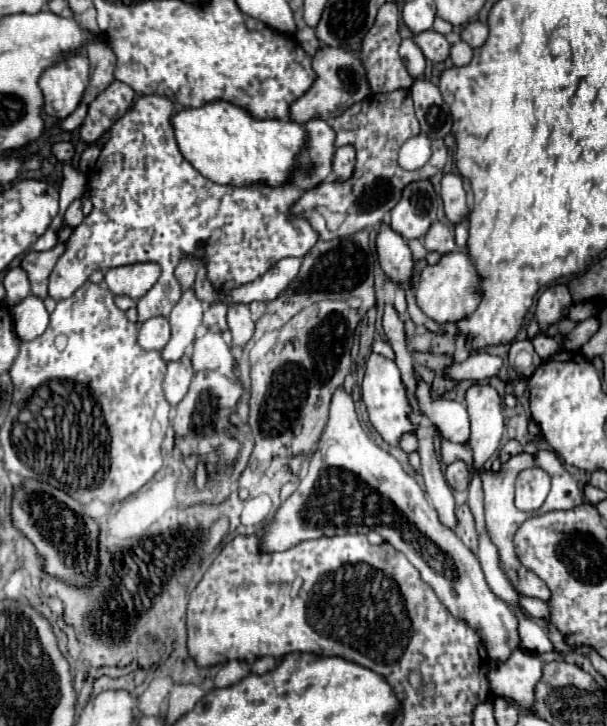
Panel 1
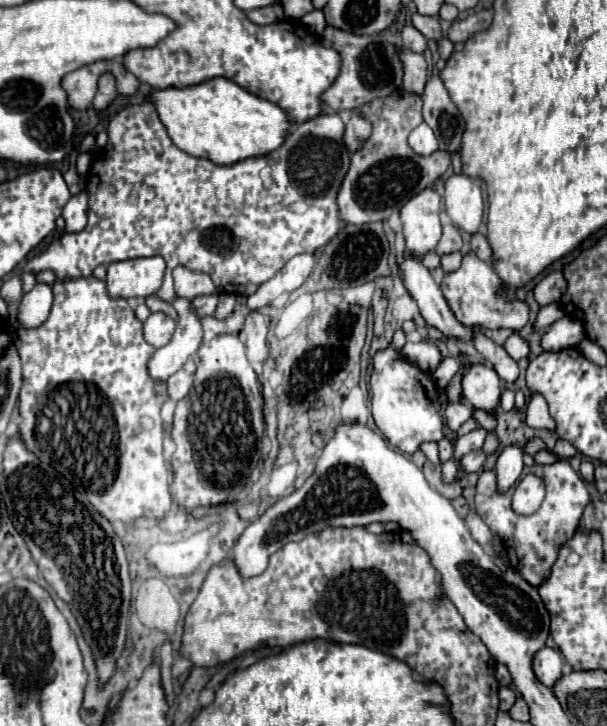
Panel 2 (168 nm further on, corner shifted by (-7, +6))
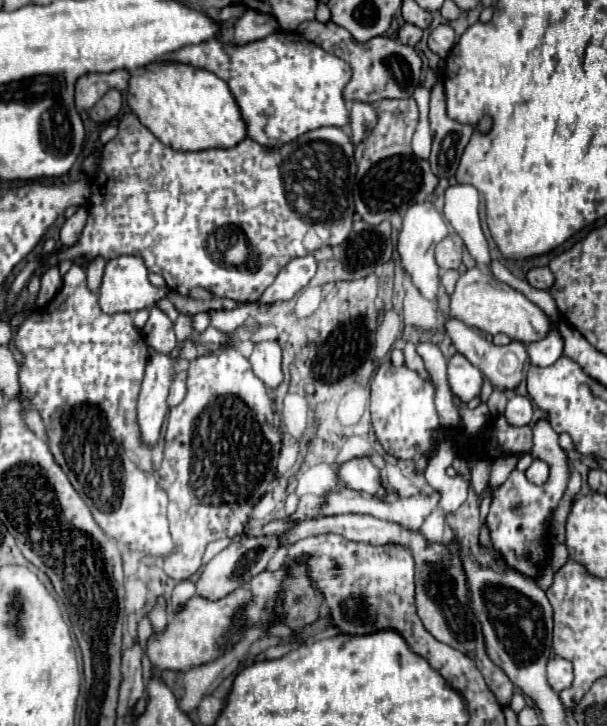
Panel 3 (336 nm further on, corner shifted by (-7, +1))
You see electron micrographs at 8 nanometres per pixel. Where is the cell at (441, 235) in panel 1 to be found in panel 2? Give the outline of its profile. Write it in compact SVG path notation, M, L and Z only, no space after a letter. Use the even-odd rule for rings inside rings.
M444 225L442 231L442 239L436 245L436 253L444 255L444 253L454 253L462 249L462 237L460 237L460 229L456 225Z

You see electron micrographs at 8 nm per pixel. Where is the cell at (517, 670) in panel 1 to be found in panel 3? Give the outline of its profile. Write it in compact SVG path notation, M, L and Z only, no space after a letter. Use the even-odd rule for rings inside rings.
M552 658L548 662L548 684L560 692L572 684L572 662L564 658Z

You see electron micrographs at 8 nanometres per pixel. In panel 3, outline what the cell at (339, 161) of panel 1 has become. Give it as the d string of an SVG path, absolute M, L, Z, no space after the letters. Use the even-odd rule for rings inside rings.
M352 102L350 108L350 130L352 142L360 142L366 138L376 126L376 108L366 102Z

